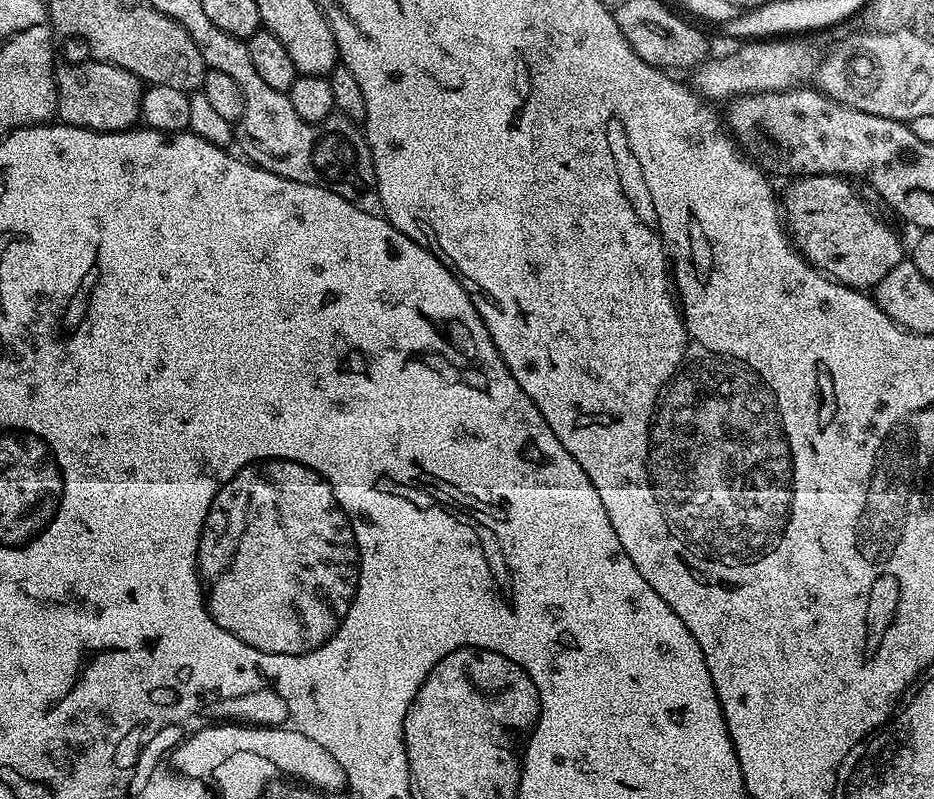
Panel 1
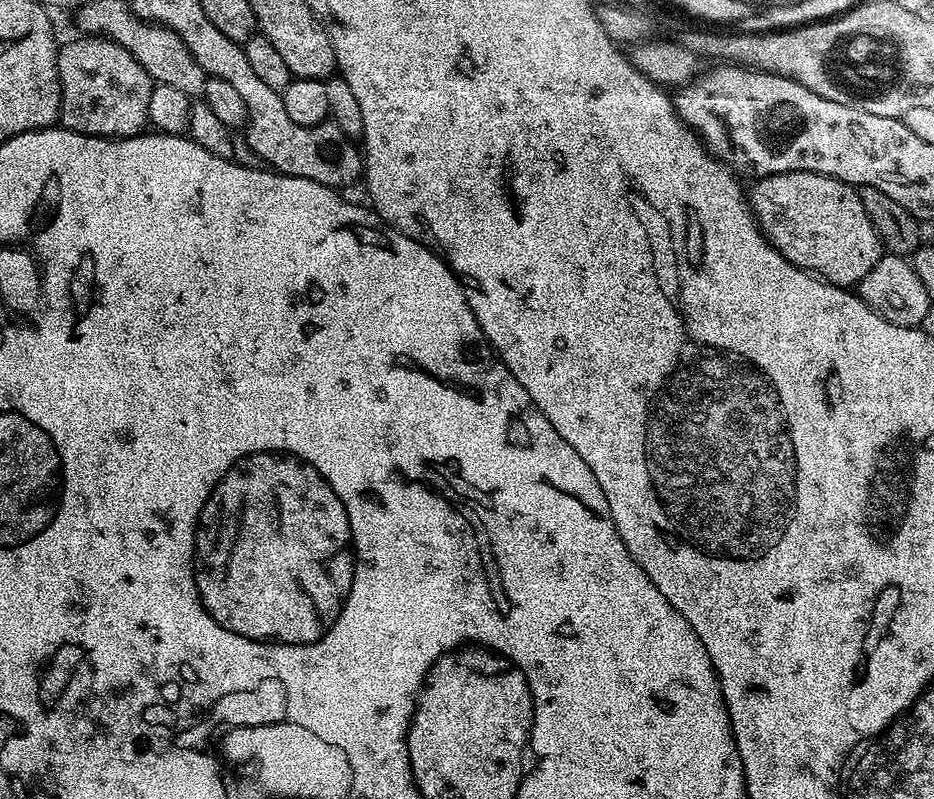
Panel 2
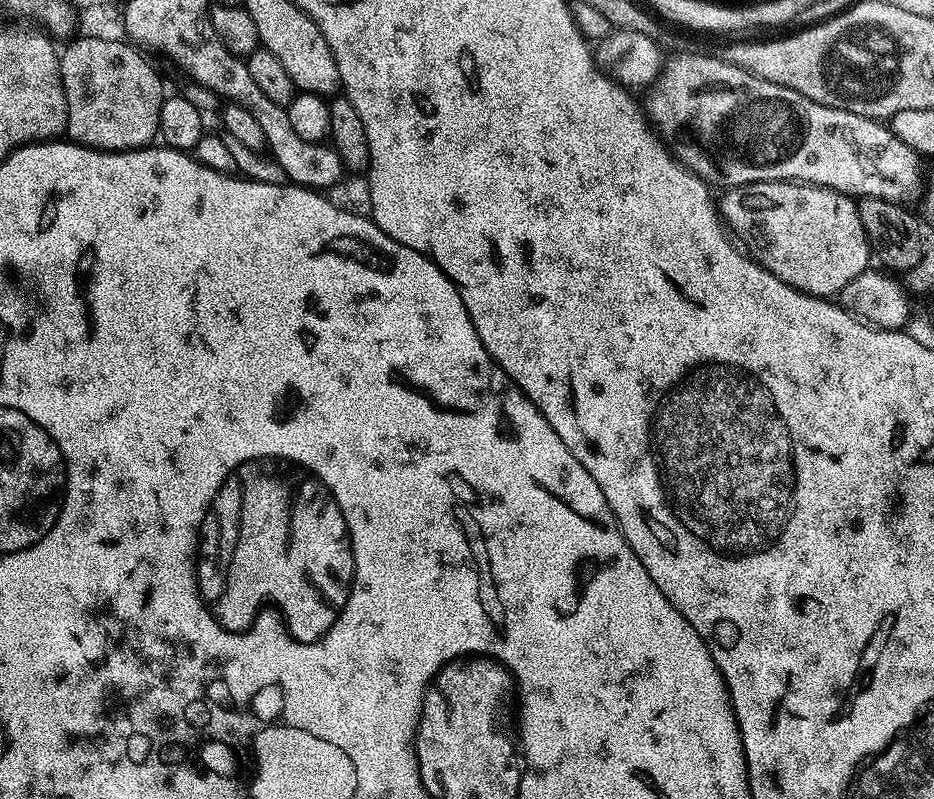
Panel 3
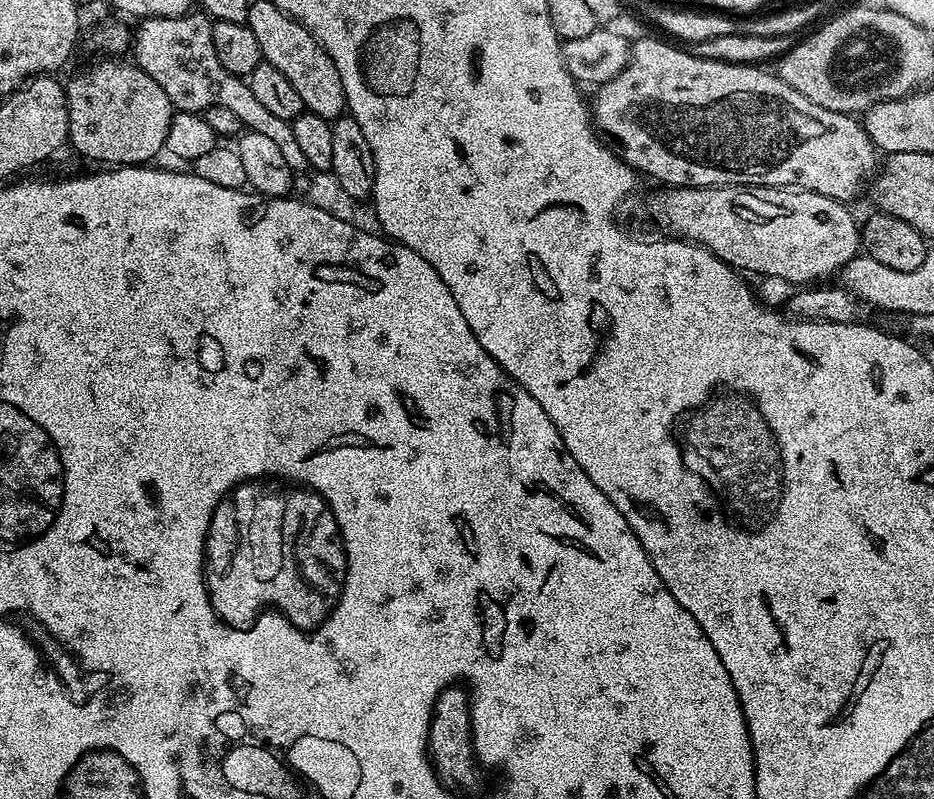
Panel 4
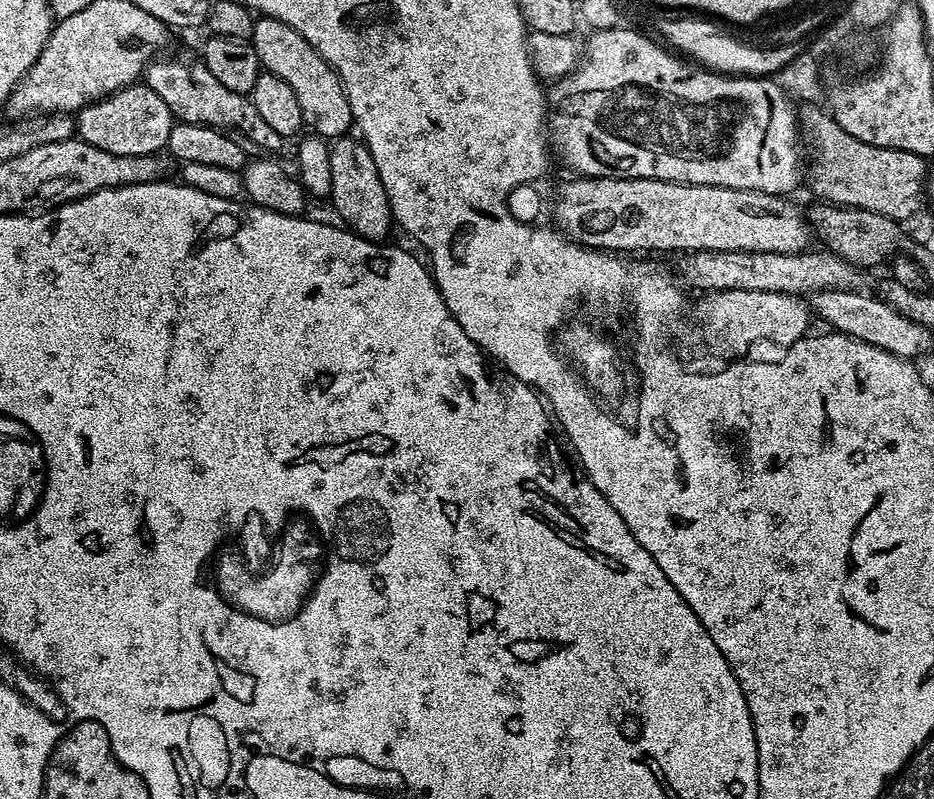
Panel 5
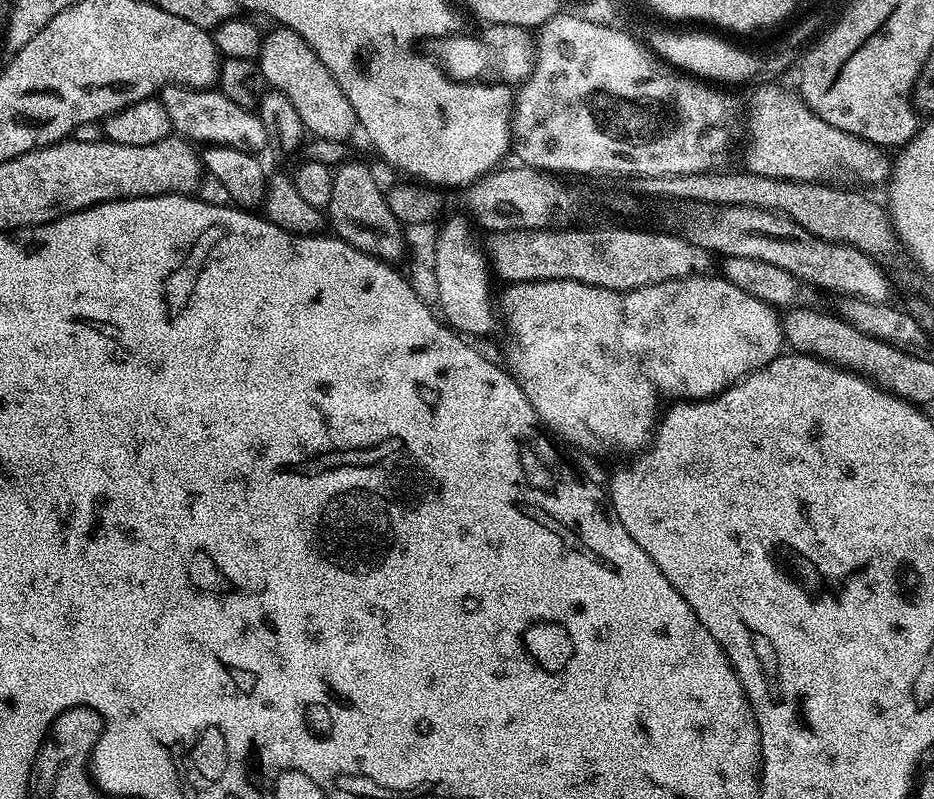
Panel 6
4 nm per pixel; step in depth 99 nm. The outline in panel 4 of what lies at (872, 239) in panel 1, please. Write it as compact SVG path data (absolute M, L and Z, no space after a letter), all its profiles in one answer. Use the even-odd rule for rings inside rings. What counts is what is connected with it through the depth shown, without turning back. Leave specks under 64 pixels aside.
M717 186L714 188L673 188L665 187L664 192L656 192L648 200L648 212L652 220L661 228L661 233L672 238L683 238L691 240L694 244L701 244L704 248L710 249L719 260L725 262L741 273L757 272L760 276L777 276L780 280L789 280L792 286L812 286L817 282L824 282L827 276L835 277L840 269L846 266L861 251L861 225L848 213L847 203L835 200L829 196L823 196L817 192L806 192L795 186L791 188L765 188L763 186Z

